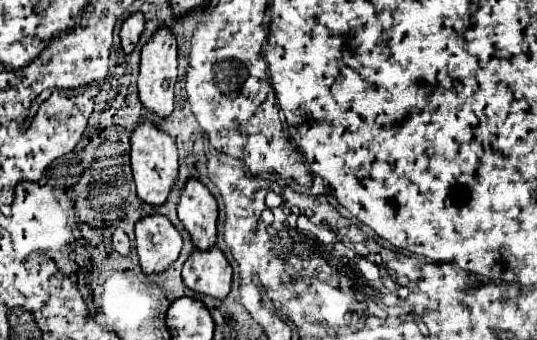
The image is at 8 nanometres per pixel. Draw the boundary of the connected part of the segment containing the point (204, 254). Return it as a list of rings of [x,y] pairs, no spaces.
[[[210,247],[210,251],[194,249],[192,255],[186,259],[186,263],[182,267],[182,279],[192,291],[198,291],[202,295],[210,295],[210,297],[216,297],[216,299],[224,299],[230,293],[232,267],[218,247]]]

